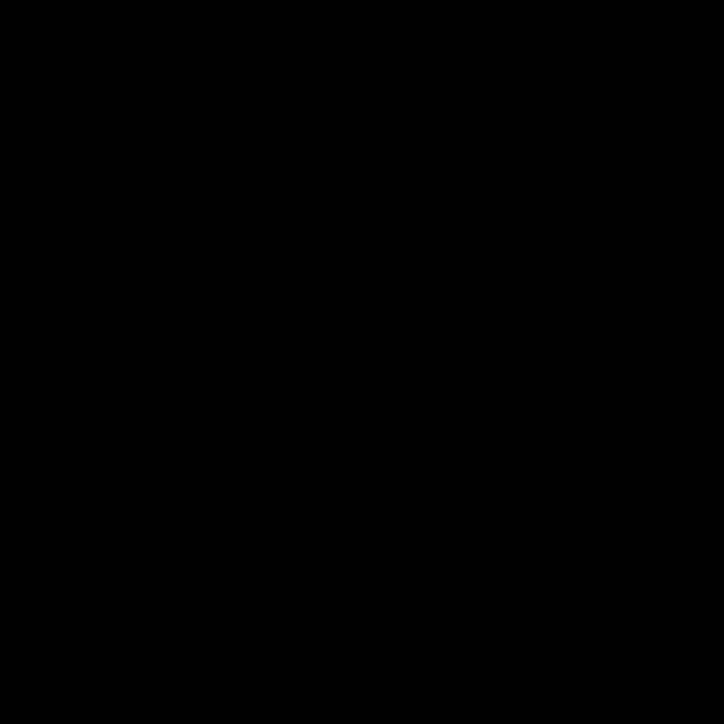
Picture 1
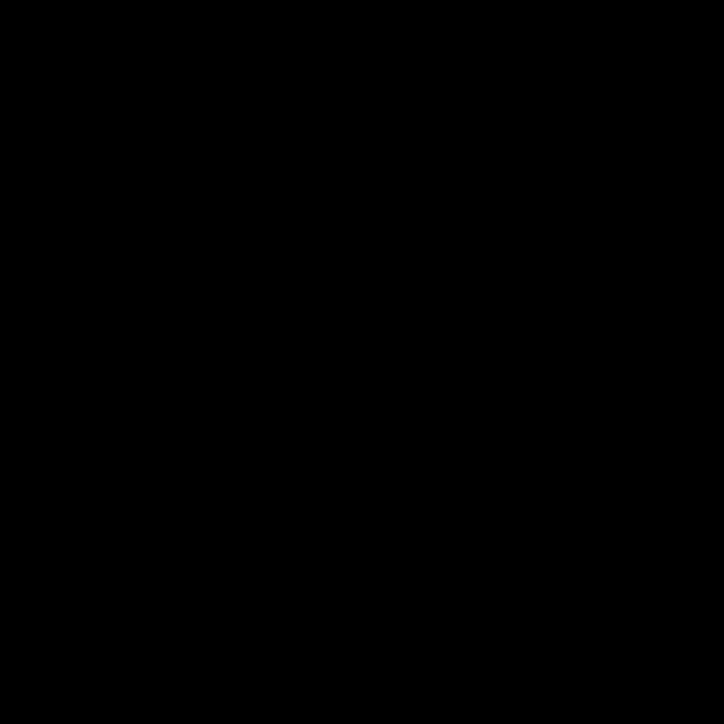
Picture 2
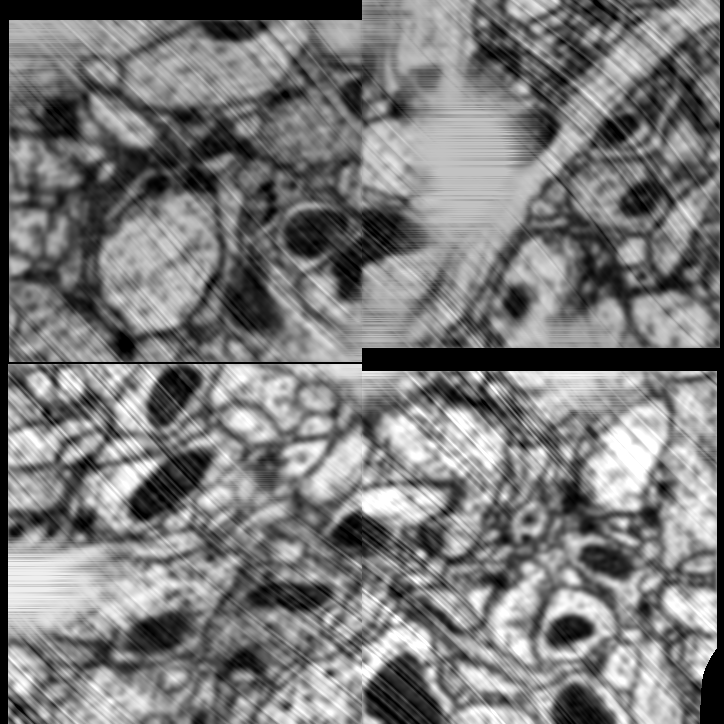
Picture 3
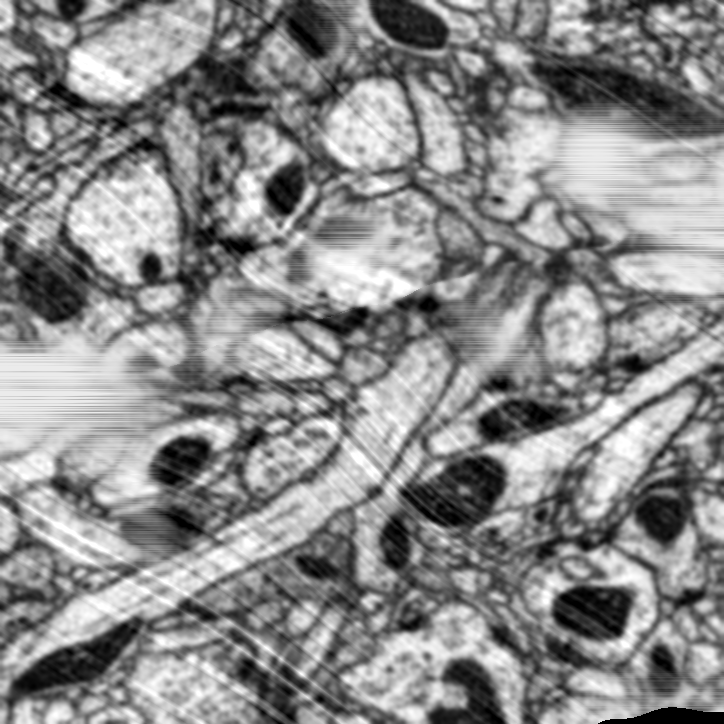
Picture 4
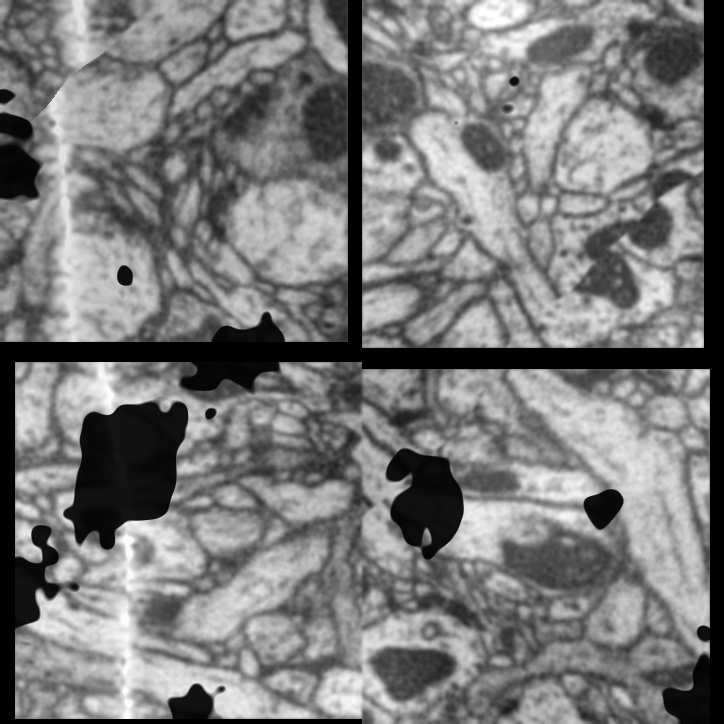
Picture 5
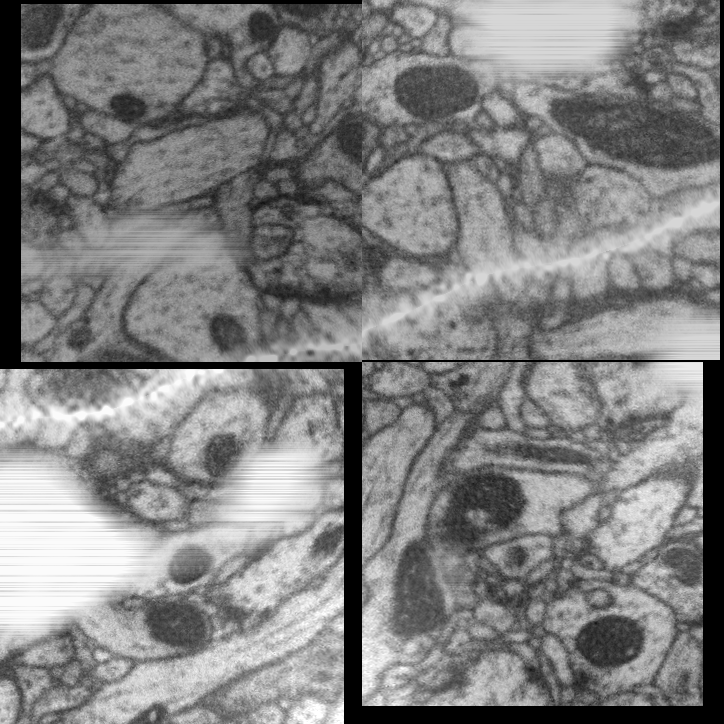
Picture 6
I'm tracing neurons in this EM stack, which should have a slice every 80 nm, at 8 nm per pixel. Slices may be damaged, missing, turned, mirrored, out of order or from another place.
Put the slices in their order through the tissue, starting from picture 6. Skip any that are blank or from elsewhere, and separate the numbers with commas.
6, 4, 5, 3

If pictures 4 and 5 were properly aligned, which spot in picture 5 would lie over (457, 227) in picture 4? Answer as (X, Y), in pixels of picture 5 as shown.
(537, 261)

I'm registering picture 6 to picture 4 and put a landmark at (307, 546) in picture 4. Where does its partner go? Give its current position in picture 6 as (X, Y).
(304, 652)

